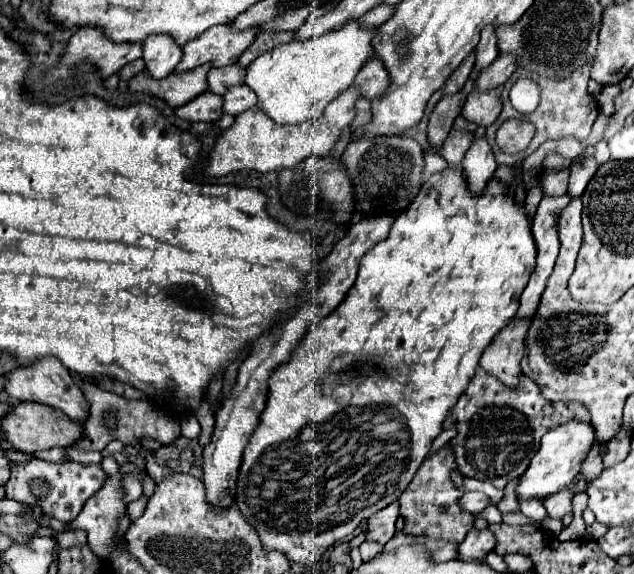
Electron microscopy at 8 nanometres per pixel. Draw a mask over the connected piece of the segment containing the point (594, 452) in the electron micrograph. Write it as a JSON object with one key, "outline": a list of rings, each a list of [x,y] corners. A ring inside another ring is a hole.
{"outline":[[[594,444],[594,448],[590,450],[588,458],[582,464],[582,474],[586,476],[586,480],[594,480],[602,470],[604,470],[604,464],[602,464],[602,458],[598,454],[598,444]]]}

